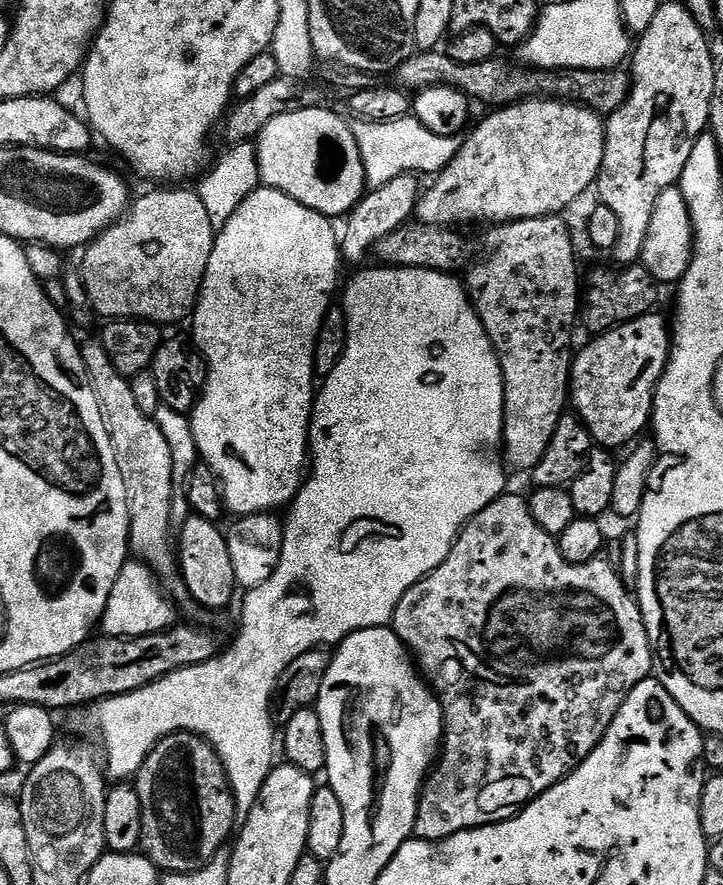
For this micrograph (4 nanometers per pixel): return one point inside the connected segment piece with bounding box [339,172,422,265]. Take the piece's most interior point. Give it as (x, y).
(382, 210)

